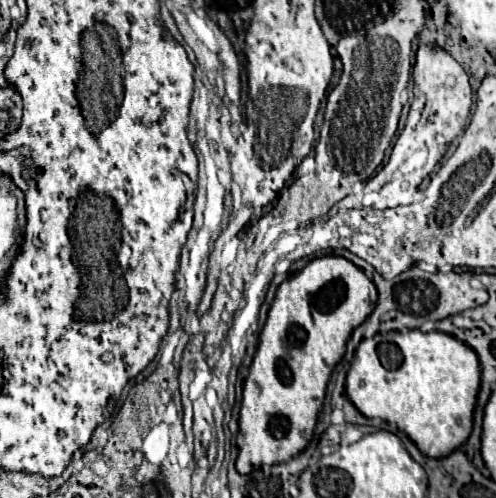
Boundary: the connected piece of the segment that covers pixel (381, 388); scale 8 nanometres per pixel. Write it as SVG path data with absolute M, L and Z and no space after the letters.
M388 332L362 340L356 348L354 360L346 374L346 394L352 404L366 418L380 418L388 424L396 424L418 446L424 456L444 458L466 442L472 430L472 412L476 394L480 388L480 364L472 348L462 344L450 334L431 332Z

